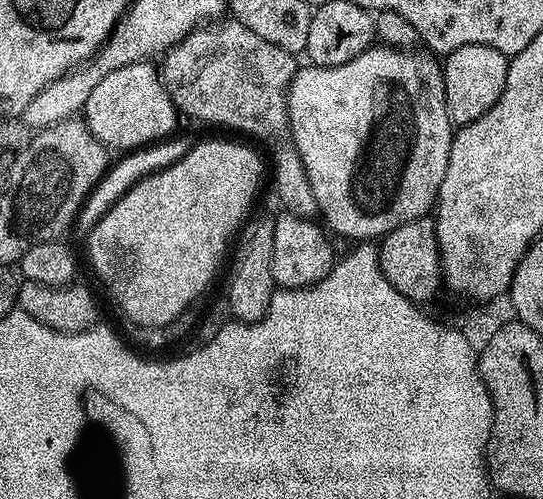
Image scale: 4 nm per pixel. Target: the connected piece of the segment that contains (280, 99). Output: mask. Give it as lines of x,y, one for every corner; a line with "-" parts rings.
219,19
192,30
180,43
167,49
161,61
161,79
179,114
186,116
187,113
210,125
239,129
263,141
274,156
274,189
281,208
297,217
319,216
316,195
312,195
312,183
308,183
308,171
304,171
300,151
296,151
290,134
286,92
300,68
299,62
294,62
297,61
295,54
276,47
276,43
268,43
268,39
260,39
244,23

